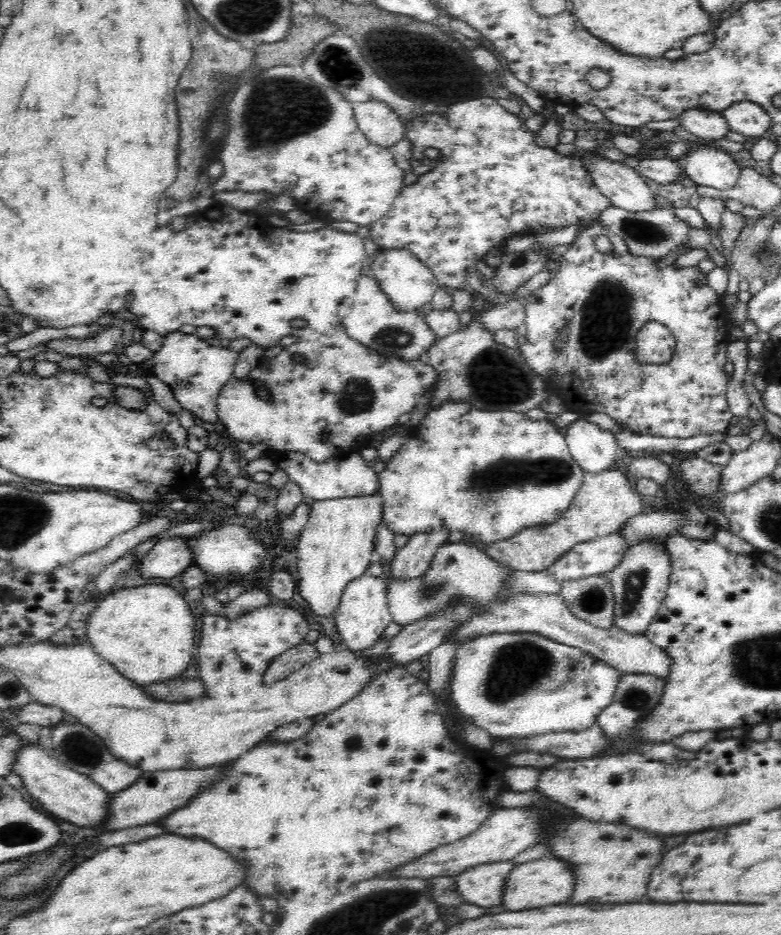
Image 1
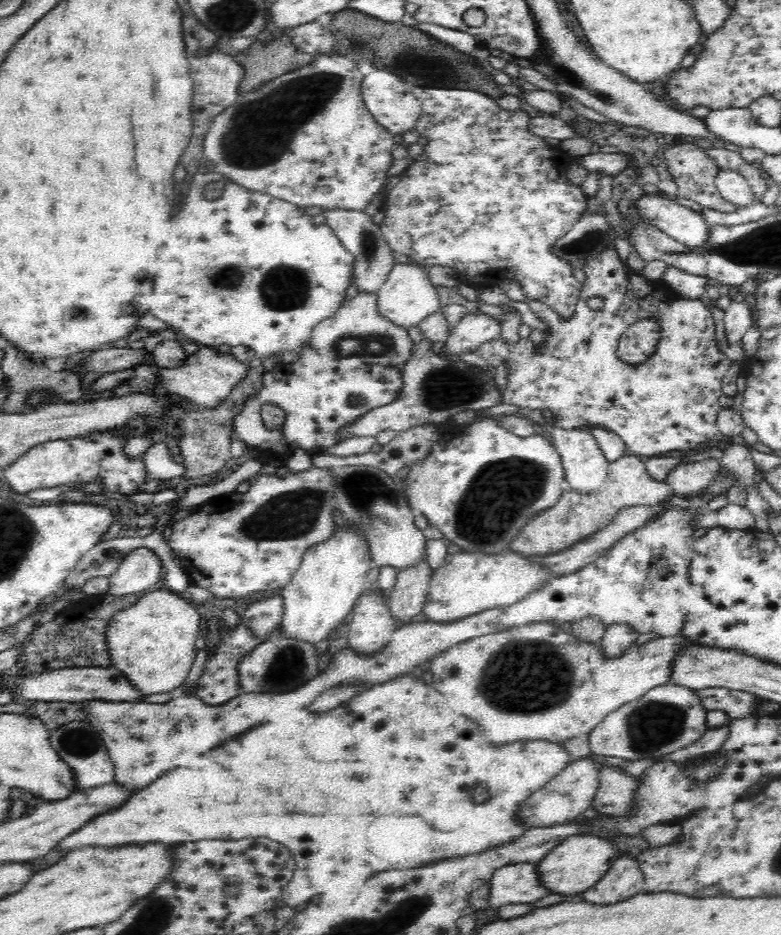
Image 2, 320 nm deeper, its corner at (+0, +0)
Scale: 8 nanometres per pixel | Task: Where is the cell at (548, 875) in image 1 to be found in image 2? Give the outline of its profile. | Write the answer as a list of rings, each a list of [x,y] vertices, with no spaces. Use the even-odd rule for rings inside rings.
[[[598,834],[571,836],[562,841],[550,854],[538,862],[538,872],[546,888],[558,894],[578,894],[592,888],[606,872],[610,870],[612,860],[620,851],[612,841],[599,837]]]

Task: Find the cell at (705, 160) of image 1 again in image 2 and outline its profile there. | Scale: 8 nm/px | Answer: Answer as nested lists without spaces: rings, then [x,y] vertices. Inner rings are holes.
[[[717,170],[715,185],[722,198],[736,204],[738,207],[752,206],[759,200],[752,192],[749,182],[736,170]]]

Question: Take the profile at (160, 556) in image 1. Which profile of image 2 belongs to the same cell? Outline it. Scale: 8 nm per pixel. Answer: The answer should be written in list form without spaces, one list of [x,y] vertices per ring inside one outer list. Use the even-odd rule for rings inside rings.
[[[136,547],[109,576],[110,586],[107,592],[112,596],[134,593],[142,595],[160,580],[164,571],[162,569],[162,561],[154,551],[146,547]]]

